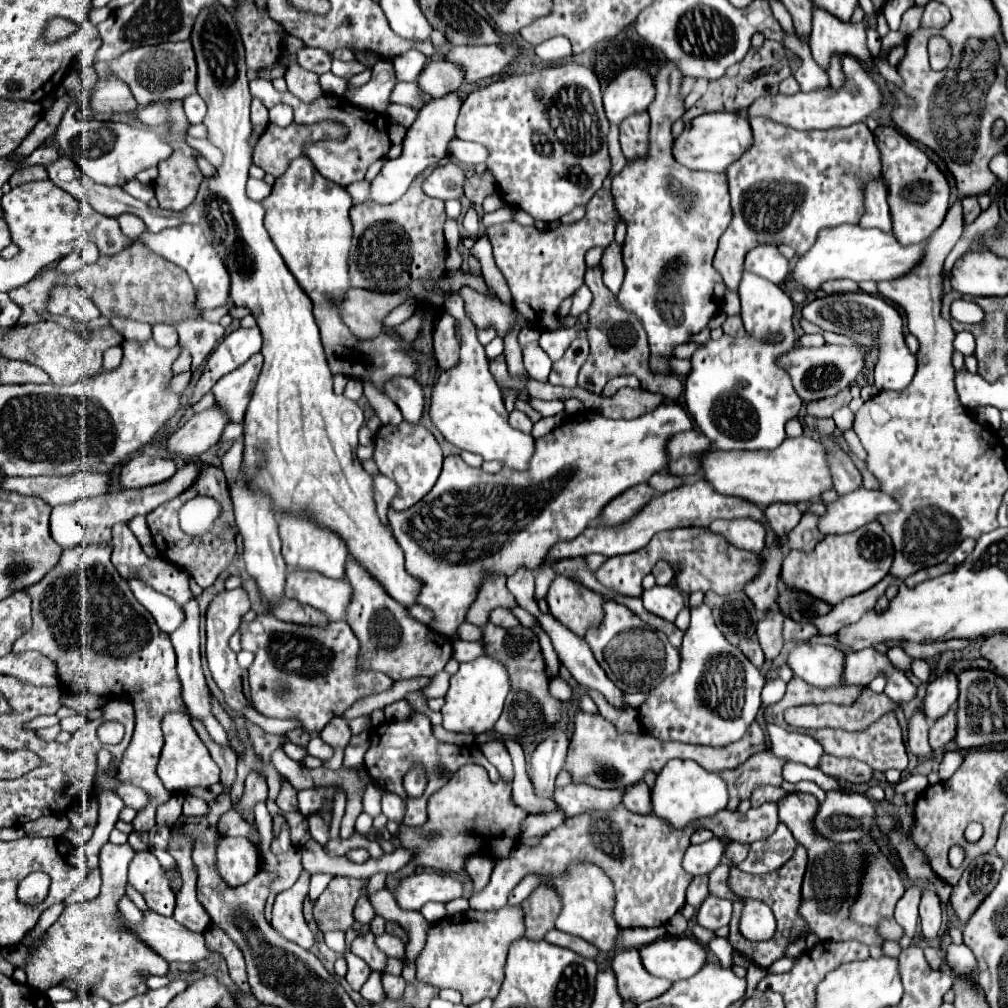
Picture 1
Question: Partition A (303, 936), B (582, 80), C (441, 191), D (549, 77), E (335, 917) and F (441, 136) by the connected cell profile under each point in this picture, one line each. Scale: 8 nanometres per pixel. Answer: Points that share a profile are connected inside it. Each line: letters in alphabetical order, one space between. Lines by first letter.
A
B D
C
E
F

